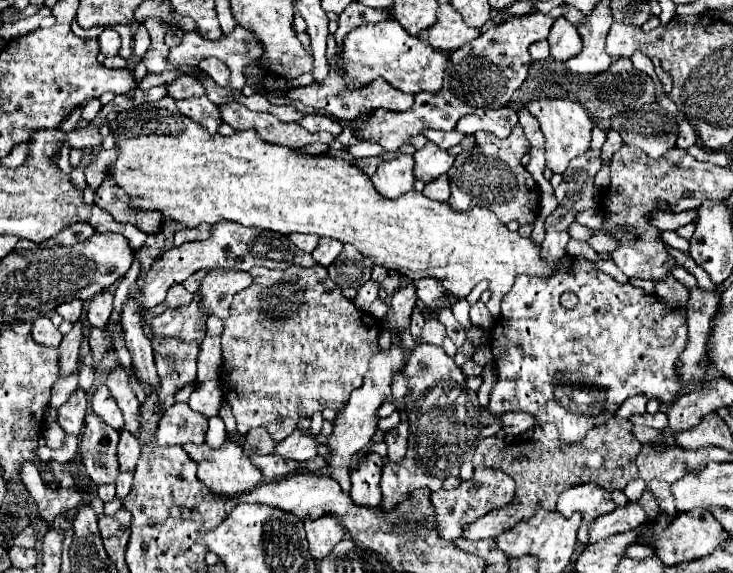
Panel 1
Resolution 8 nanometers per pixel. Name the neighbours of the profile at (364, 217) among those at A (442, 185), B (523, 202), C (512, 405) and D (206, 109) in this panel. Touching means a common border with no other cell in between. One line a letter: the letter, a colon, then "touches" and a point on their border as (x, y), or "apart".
A: touches (433, 199)
B: touches (476, 207)
C: touches (513, 284)
D: touches (193, 120)

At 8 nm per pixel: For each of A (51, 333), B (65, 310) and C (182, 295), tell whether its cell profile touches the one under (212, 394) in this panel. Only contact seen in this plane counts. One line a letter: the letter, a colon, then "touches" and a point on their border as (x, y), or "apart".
A: apart
B: apart
C: apart

